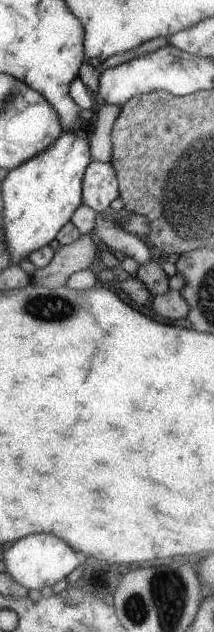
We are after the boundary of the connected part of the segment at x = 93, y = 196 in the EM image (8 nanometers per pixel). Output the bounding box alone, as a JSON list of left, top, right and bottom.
[82,162,119,213]

